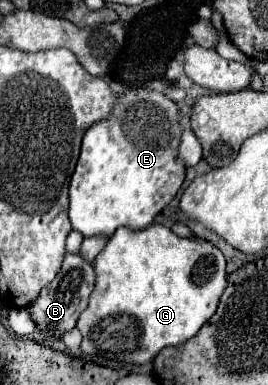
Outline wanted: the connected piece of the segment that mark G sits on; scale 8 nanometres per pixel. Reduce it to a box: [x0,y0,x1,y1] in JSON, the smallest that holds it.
[77,223,225,365]

